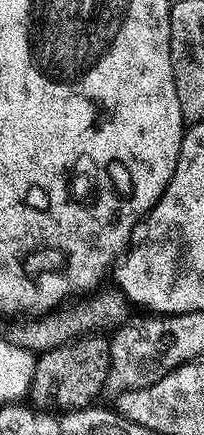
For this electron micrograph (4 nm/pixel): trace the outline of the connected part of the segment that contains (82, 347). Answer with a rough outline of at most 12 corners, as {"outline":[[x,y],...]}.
{"outline":[[91,335],[43,352],[27,398],[44,412],[91,408],[110,342]]}

